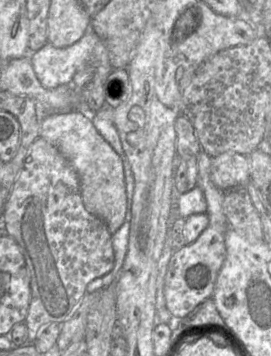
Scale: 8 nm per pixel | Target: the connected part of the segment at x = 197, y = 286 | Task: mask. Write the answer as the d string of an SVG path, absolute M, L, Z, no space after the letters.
M202 150L200 151L197 157L198 157L197 187L199 187L203 191L206 199L207 203L206 214L209 217L209 224L208 227L201 233L201 235L195 242L187 244L179 249L176 249L168 264L164 287L166 307L170 311L172 316L178 319L184 319L197 306L199 306L205 300L212 298L218 274L226 259L226 232L230 228L223 207L225 191L222 191L219 188L217 188L213 184L210 176L210 169L213 158Z

